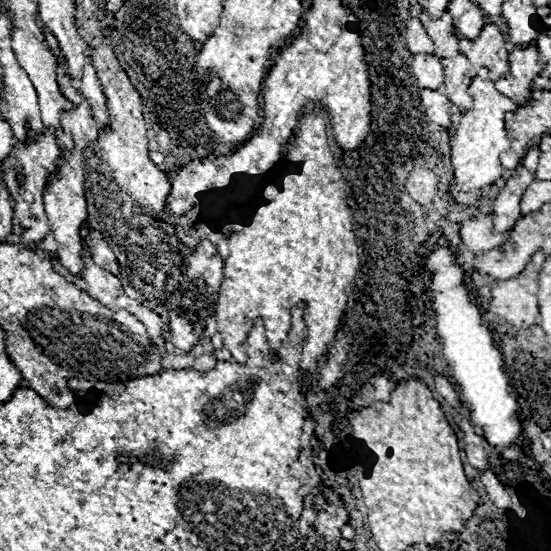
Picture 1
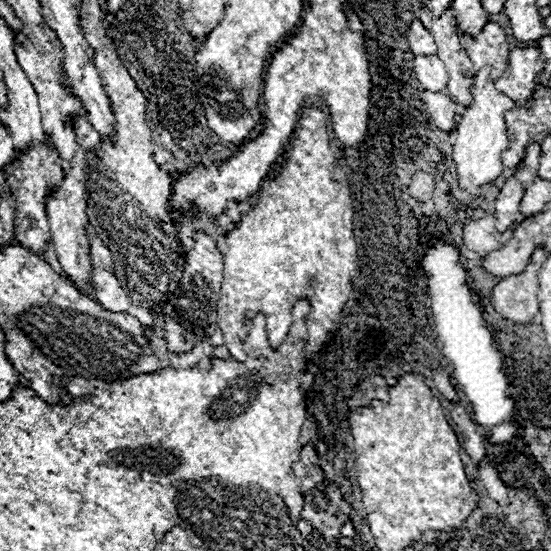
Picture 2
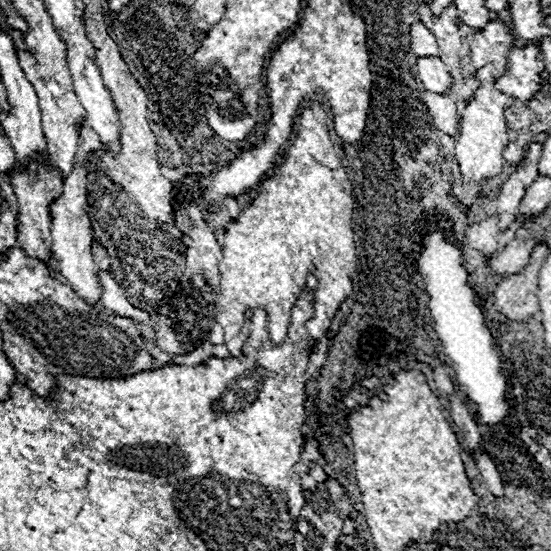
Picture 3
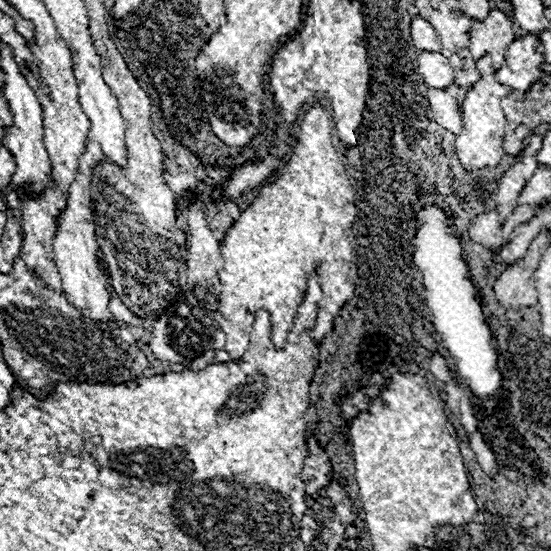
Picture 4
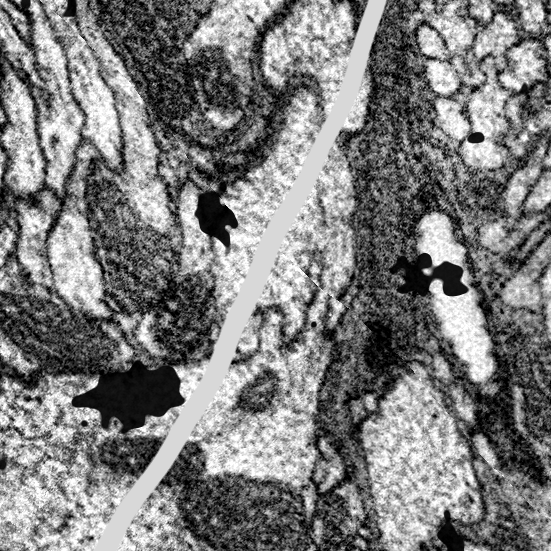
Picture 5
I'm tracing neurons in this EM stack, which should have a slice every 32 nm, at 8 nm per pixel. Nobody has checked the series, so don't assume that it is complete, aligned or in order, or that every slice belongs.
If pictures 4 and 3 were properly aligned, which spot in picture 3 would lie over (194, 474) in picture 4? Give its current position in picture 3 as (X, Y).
(192, 467)

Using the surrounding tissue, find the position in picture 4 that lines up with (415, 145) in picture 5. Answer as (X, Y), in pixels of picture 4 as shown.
(411, 140)

